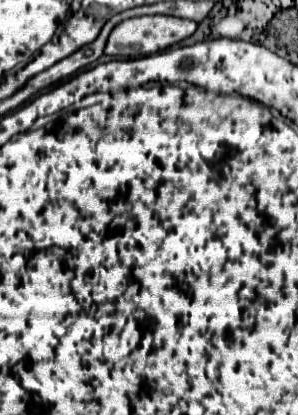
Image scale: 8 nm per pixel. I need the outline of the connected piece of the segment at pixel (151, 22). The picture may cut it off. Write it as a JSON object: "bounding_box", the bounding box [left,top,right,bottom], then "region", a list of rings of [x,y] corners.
{"bounding_box":[105,16,197,58],"region":[[[143,16],[143,18],[123,20],[119,26],[113,28],[105,46],[105,54],[119,56],[119,58],[139,58],[139,56],[155,54],[159,50],[165,50],[189,38],[195,30],[197,30],[197,22],[185,20],[185,18],[173,18],[173,16]]]}

